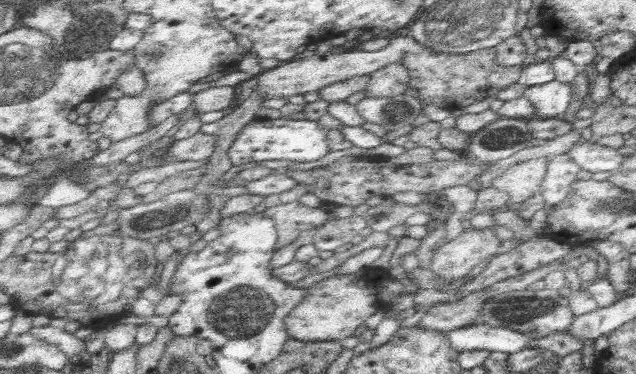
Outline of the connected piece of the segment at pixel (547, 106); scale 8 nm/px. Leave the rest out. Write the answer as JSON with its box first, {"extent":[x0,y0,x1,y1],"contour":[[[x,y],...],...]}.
{"extent":[524,80,572,119],"contour":[[[554,80],[527,88],[524,97],[535,108],[532,119],[556,119],[561,118],[569,108],[572,90],[569,84]]]}

